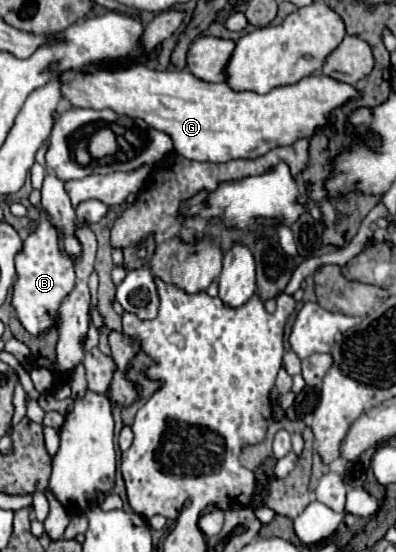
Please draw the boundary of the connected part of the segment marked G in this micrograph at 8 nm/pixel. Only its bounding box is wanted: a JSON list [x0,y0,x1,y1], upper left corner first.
[63,64,359,162]

